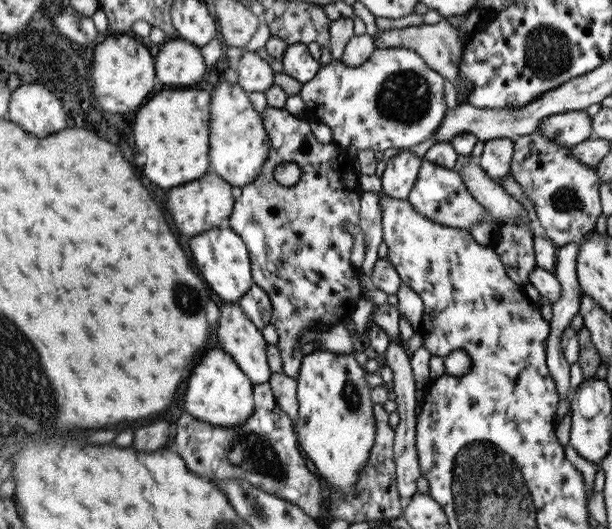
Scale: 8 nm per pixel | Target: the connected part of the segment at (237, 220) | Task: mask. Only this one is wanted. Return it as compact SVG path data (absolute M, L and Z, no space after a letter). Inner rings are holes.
M268 105L259 112L259 115L261 116L261 121L267 134L267 142L269 143L267 146L267 157L261 164L259 173L254 177L253 182L241 186L241 194L238 196L238 199L234 201L225 225L230 227L245 244L250 261L250 275L252 276L252 282L267 295L267 298L271 303L271 319L269 320L269 324L272 324L272 326L276 328L278 334L278 343L275 347L279 351L281 358L281 372L295 380L298 376L299 366L303 357L302 354L300 354L300 345L298 336L296 336L298 332L302 332L302 330L312 331L312 329L316 327L320 327L321 331L324 329L328 330L334 323L349 320L357 304L362 303L363 296L359 286L358 269L353 266L349 259L353 245L353 234L340 228L340 224L344 221L351 222L351 224L357 224L359 221L359 193L362 190L357 181L359 174L356 174L352 167L355 159L347 153L346 148L341 147L333 140L328 144L322 144L316 141L316 139L314 139L316 135L312 134L310 127L308 126L309 121L307 116L295 117L288 113L284 107L274 108ZM282 162L291 162L300 168L300 178L294 186L280 186L280 184L276 184L276 180L272 178L274 166L276 166L276 164L282 164Z

